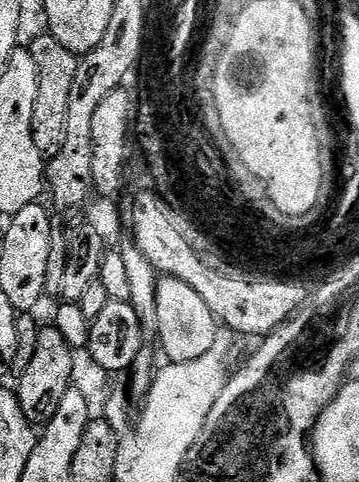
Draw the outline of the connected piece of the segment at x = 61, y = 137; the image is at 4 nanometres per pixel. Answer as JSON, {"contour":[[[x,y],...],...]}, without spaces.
{"contour":[[[48,33],[37,35],[27,49],[39,69],[39,97],[35,97],[35,117],[31,117],[31,133],[35,137],[35,149],[46,160],[59,157],[63,144],[67,142],[67,108],[71,102],[71,89],[75,85],[75,73],[79,56],[71,53],[55,37]]]}

